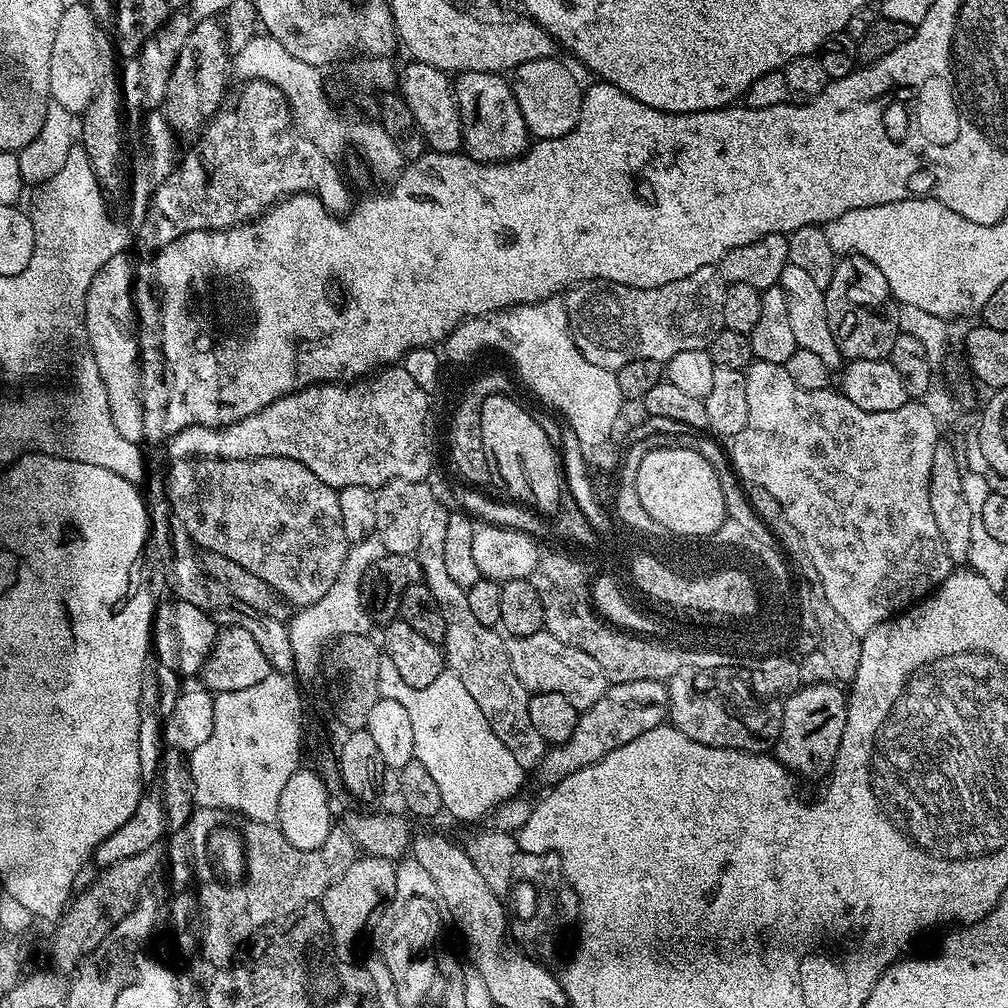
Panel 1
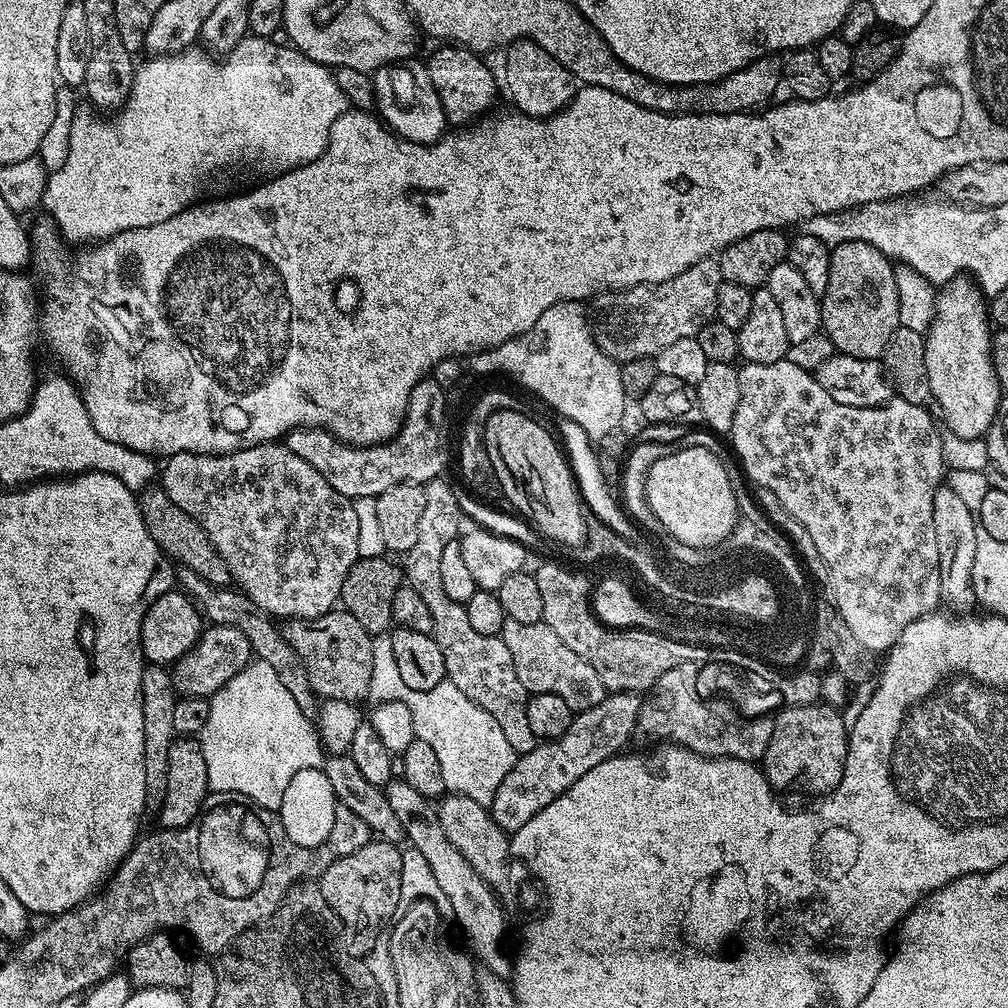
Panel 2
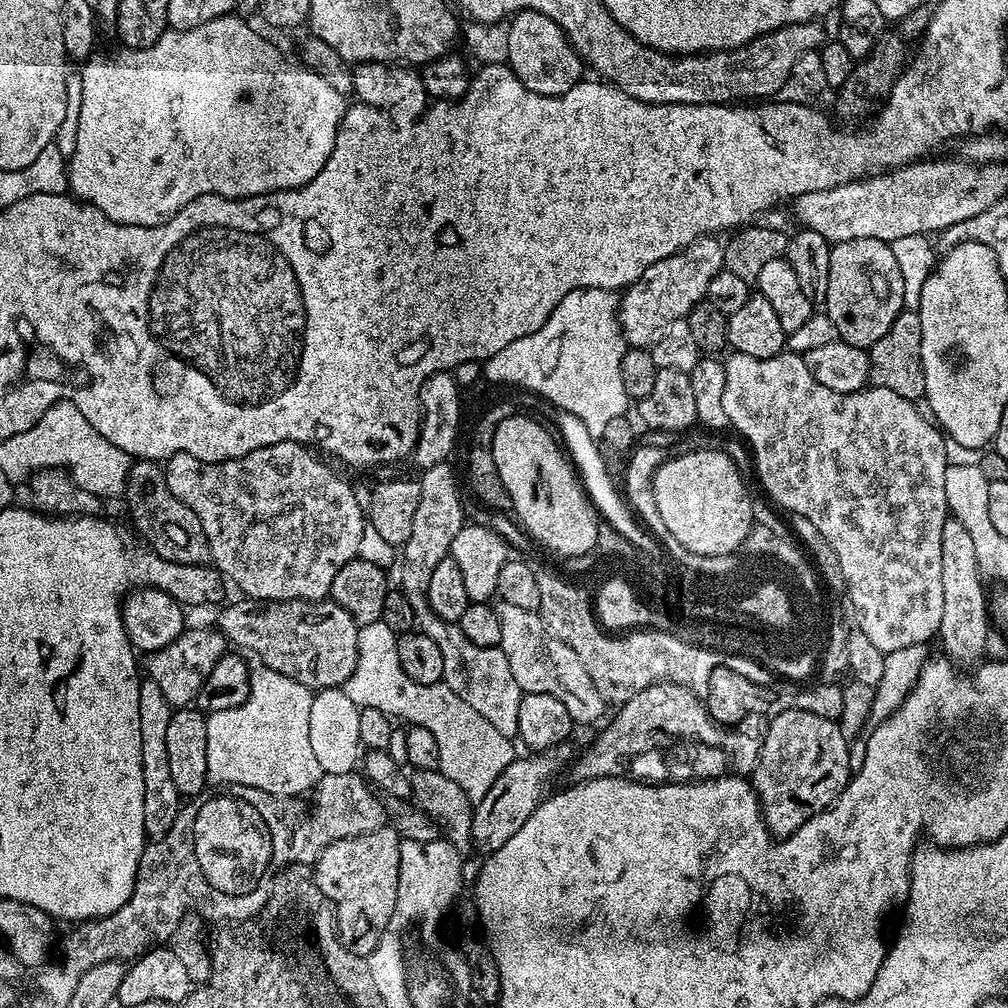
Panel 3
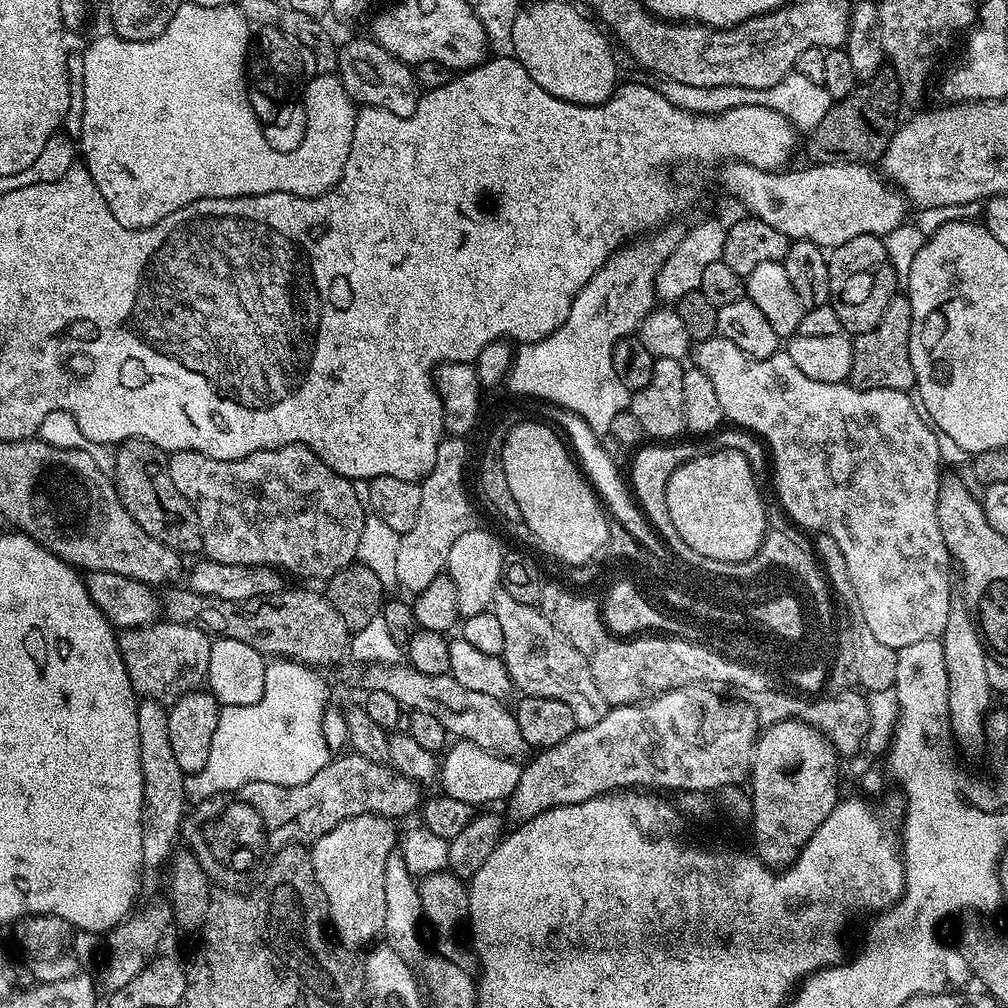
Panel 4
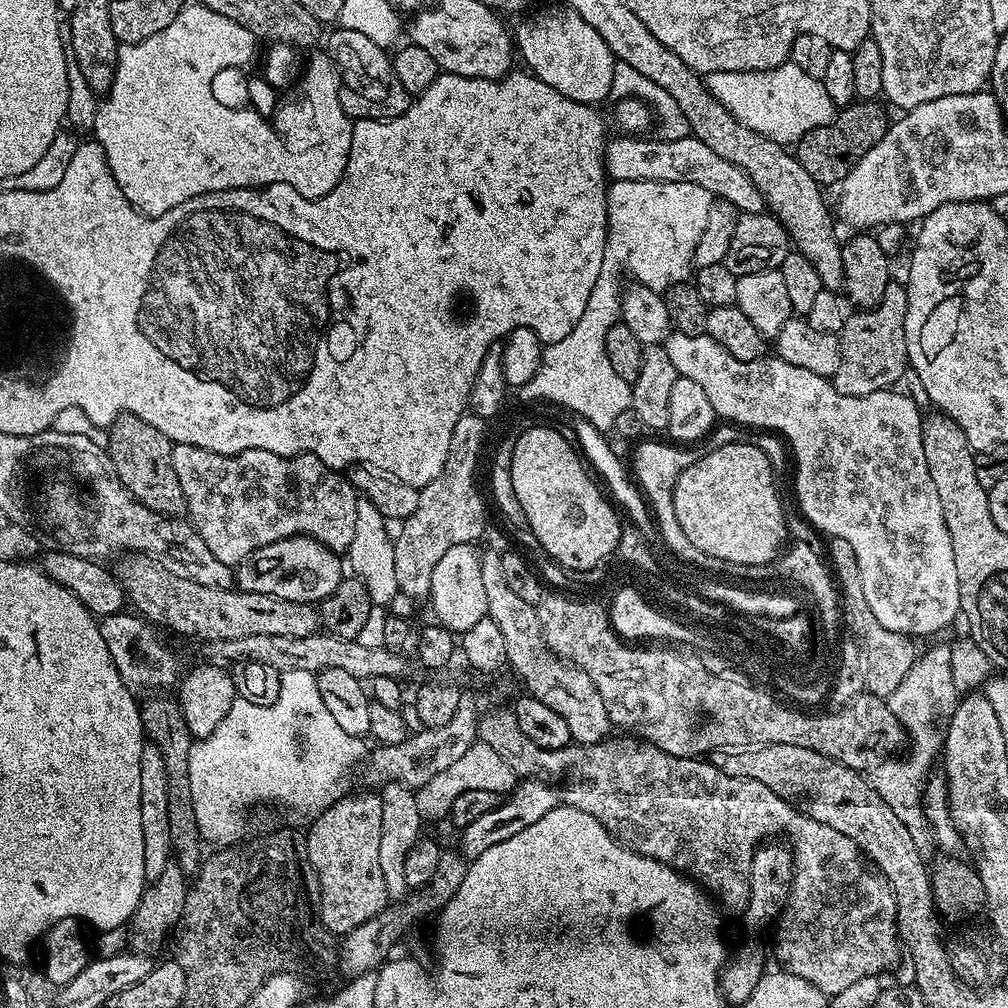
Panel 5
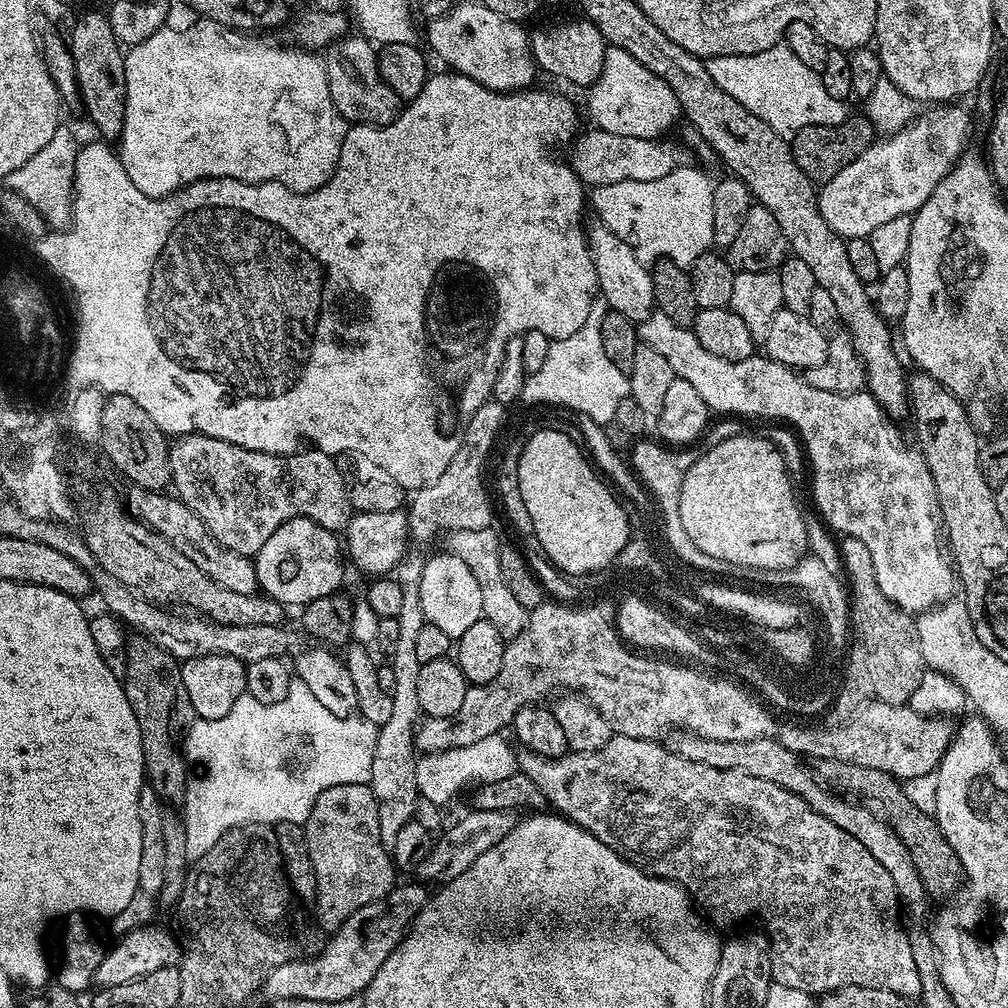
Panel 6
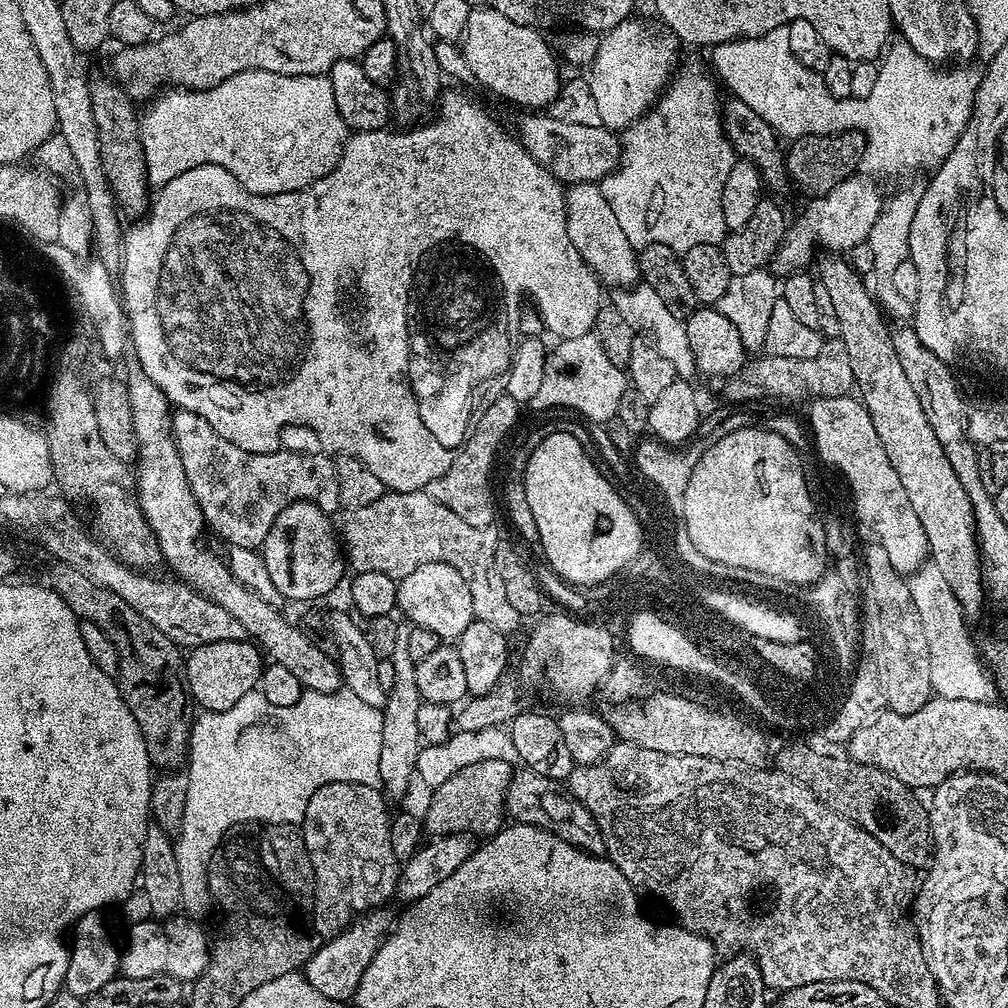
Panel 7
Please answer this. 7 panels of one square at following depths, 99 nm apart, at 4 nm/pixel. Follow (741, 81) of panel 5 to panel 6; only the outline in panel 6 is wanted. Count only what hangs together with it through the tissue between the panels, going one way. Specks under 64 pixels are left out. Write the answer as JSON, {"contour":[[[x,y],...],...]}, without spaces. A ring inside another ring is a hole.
{"contour":[[[783,42],[758,54],[714,56],[707,65],[710,78],[714,78],[719,88],[726,90],[734,102],[742,102],[750,114],[762,118],[766,126],[782,137],[791,137],[806,126],[840,124],[850,115],[849,105],[838,98],[830,98],[826,86],[822,86],[820,74],[804,65]]]}

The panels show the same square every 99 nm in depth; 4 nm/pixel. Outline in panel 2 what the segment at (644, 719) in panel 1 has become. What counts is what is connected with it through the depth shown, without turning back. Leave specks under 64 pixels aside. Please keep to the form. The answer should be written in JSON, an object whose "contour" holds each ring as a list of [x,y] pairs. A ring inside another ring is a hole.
{"contour":[[[614,692],[605,695],[598,706],[590,706],[584,712],[573,715],[566,734],[556,740],[545,740],[537,743],[534,750],[523,753],[517,759],[515,766],[502,778],[498,790],[490,805],[493,822],[502,831],[511,834],[526,826],[534,814],[546,810],[554,798],[558,798],[586,770],[594,770],[598,762],[606,762],[611,756],[623,753],[631,738],[632,732],[637,731],[636,723],[640,717],[641,697],[634,692]]]}

